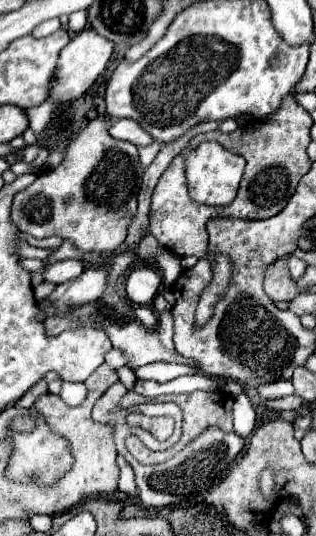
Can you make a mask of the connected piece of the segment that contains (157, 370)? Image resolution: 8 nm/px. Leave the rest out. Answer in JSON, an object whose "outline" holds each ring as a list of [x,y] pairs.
{"outline":[[[152,362],[148,366],[134,370],[136,378],[140,380],[156,380],[156,382],[170,382],[178,376],[192,376],[192,374],[204,374],[200,368],[190,368],[182,364],[170,364],[170,362]]]}

